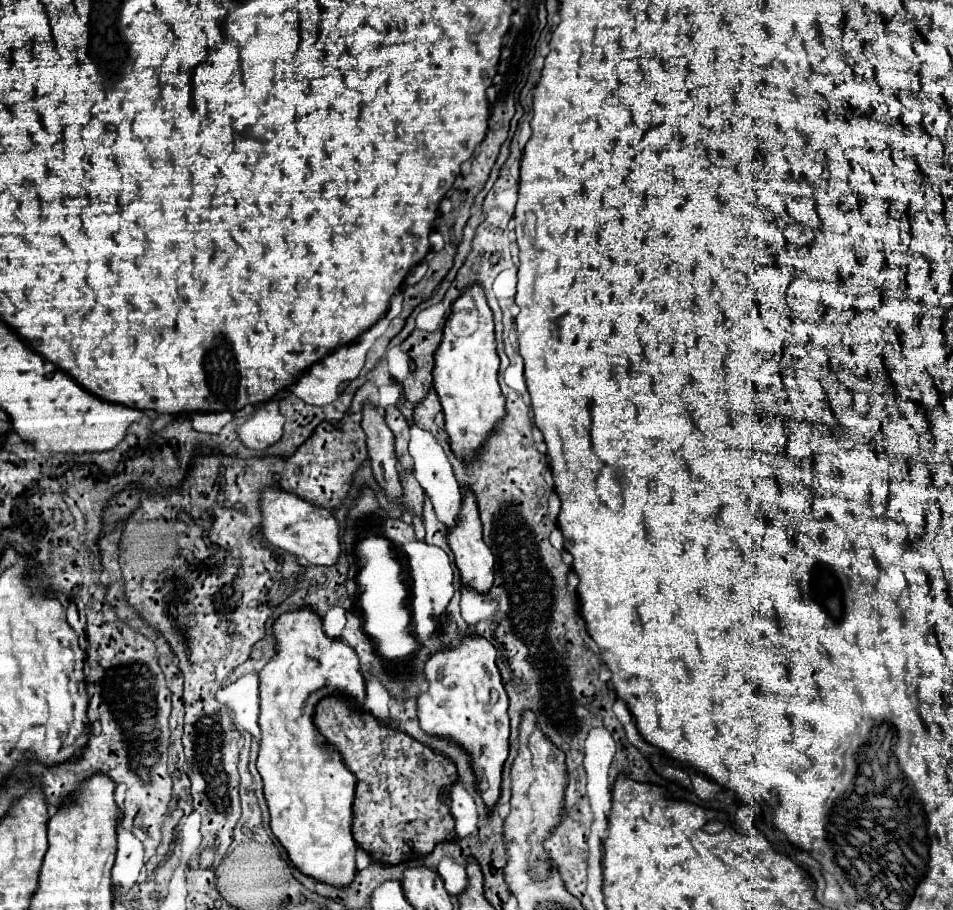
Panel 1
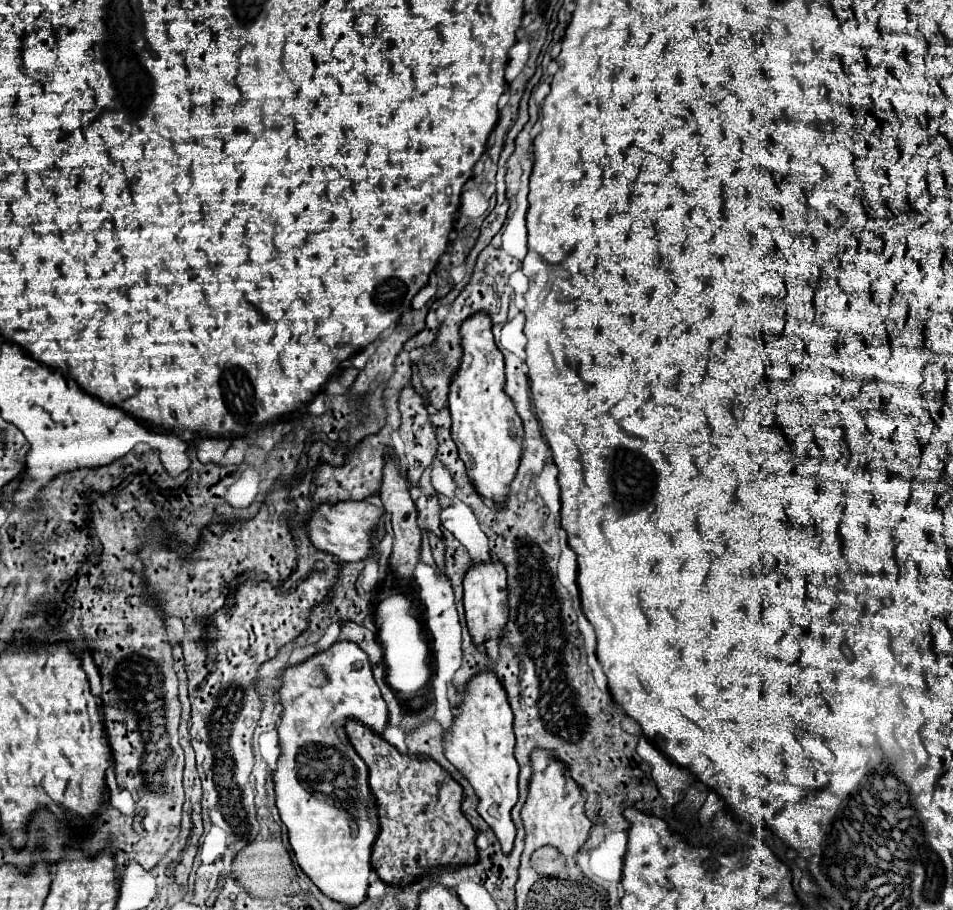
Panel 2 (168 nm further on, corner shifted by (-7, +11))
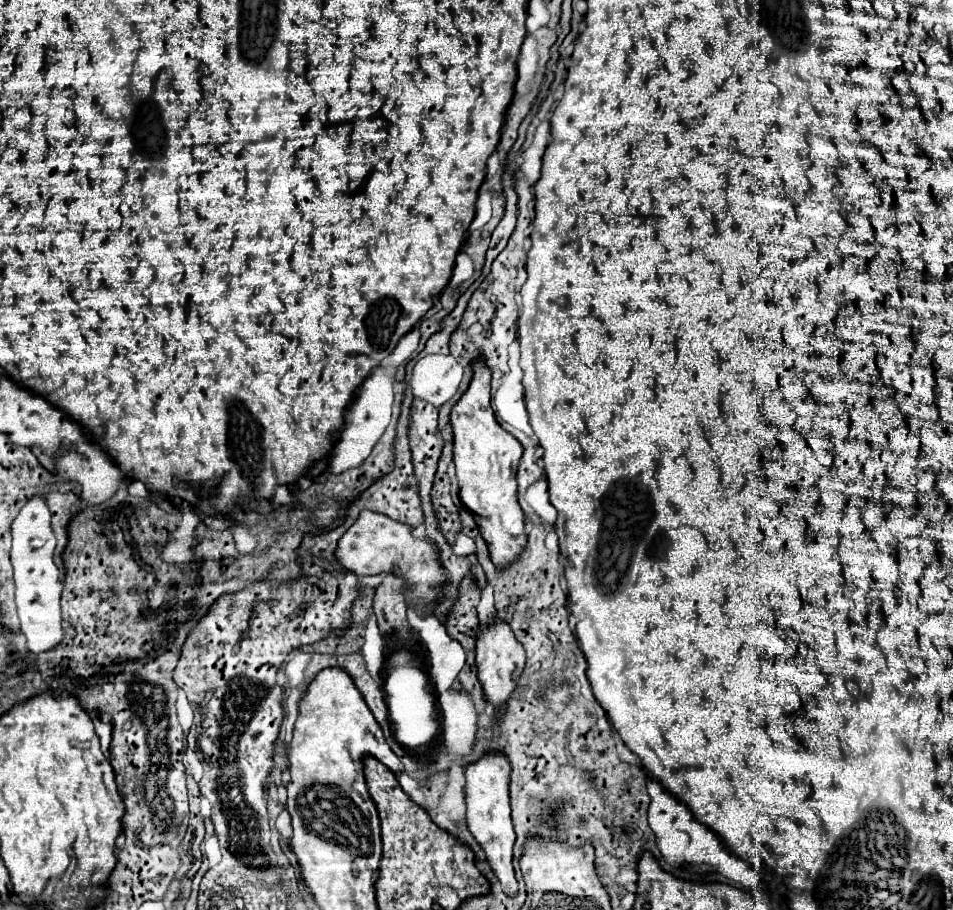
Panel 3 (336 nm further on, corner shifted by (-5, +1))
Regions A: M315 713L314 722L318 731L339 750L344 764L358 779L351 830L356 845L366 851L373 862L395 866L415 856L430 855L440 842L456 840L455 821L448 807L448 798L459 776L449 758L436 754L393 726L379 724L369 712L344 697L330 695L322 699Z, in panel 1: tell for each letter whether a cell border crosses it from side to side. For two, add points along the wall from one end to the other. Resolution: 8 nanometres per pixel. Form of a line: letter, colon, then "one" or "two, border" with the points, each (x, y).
A: one

